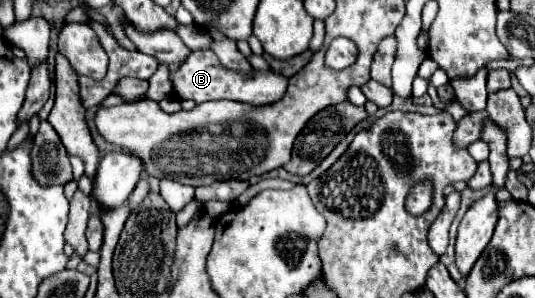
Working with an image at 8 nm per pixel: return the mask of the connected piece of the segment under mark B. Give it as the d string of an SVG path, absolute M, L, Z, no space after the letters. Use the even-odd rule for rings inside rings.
M196 50L192 52L184 64L180 64L178 70L170 72L170 82L172 82L172 90L180 100L194 100L196 104L206 102L206 100L238 100L238 102L248 102L254 106L260 104L272 104L278 102L288 86L288 79L274 72L274 70L258 70L258 72L250 72L250 74L240 74L240 72L232 72L220 66L220 60L216 58L216 54L212 54L210 50Z

